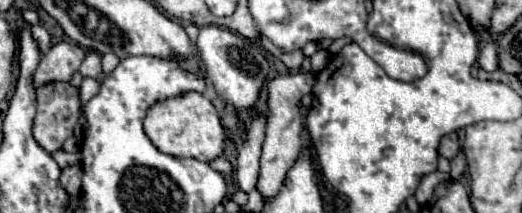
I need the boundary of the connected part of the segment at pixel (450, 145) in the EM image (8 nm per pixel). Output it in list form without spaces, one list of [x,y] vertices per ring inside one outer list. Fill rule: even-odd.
[[[448,133],[442,137],[440,141],[440,155],[446,159],[454,159],[460,153],[460,143],[458,143],[458,135],[456,133]]]

